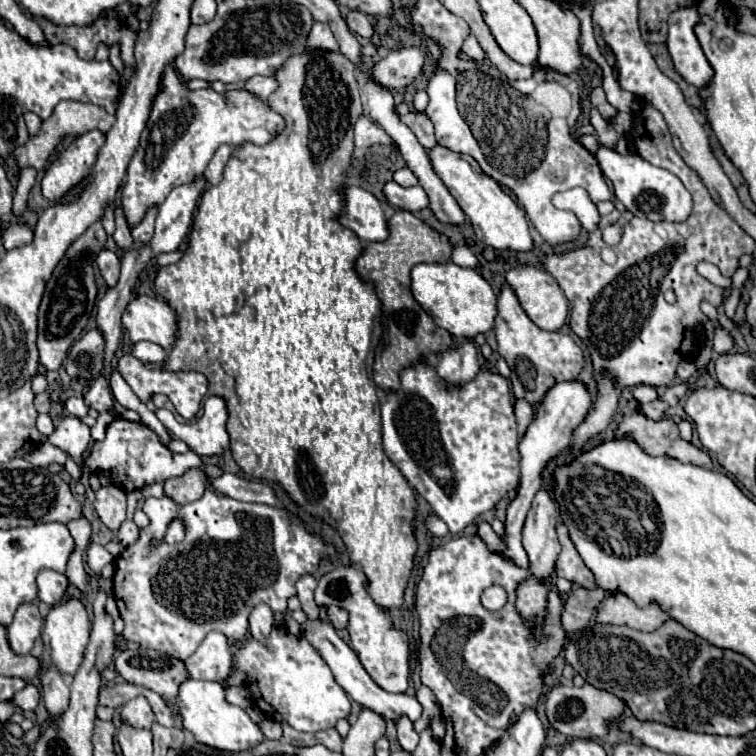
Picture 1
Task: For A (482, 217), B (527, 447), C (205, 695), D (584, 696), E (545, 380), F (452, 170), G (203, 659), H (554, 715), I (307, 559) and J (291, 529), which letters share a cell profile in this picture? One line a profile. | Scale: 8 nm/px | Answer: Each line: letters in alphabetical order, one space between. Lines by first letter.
A F
B
C
D H
E
G
I J

